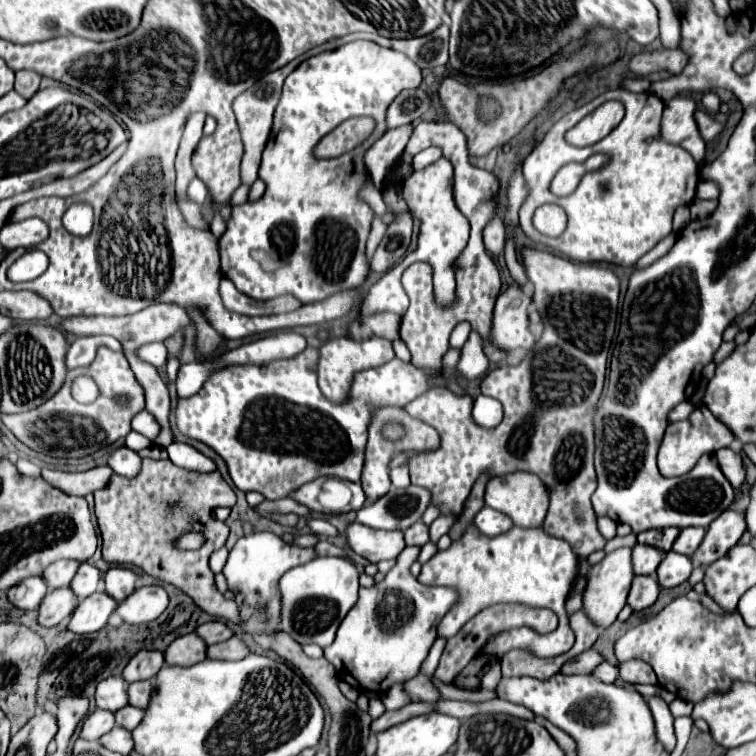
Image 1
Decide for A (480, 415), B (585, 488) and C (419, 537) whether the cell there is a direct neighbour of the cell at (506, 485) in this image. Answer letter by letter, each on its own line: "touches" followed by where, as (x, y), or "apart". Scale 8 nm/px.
A: apart
B: touches (541, 482)
C: apart

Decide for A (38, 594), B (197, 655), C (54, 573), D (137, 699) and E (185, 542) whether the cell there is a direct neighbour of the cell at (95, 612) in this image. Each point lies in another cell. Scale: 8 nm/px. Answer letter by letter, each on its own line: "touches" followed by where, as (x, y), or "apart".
A: apart
B: apart
C: apart
D: apart
E: apart

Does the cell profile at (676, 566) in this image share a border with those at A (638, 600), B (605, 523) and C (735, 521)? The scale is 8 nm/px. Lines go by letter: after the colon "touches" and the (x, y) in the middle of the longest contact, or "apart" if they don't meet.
A: touches (658, 580)
B: apart
C: touches (691, 562)

